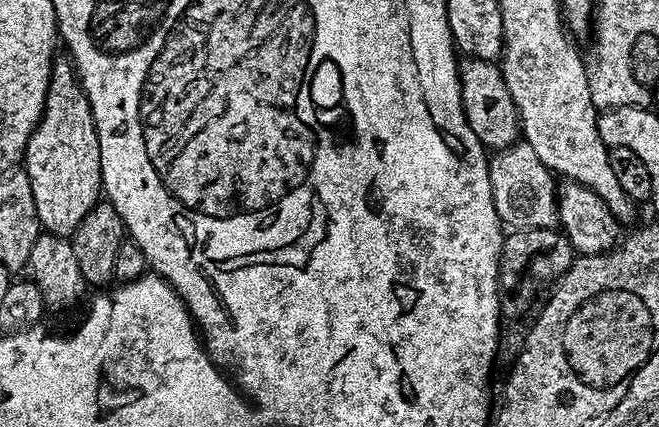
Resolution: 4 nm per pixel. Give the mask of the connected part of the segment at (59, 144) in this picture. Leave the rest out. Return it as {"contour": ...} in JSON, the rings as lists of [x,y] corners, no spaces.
{"contour":[[[57,59],[52,65],[52,77],[44,103],[44,113],[28,143],[28,151],[22,161],[23,171],[30,178],[30,190],[34,190],[34,206],[43,231],[53,232],[55,236],[70,238],[78,230],[82,218],[101,199],[100,147],[96,123],[90,110],[88,96],[76,76],[75,67],[67,59]]]}

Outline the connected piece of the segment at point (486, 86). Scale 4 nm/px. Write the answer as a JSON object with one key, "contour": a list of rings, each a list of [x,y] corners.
{"contour":[[[464,58],[460,65],[460,89],[466,120],[470,122],[470,130],[478,134],[485,149],[499,150],[508,148],[521,139],[520,115],[516,109],[514,98],[510,98],[510,90],[506,90],[504,75],[500,73],[499,63],[491,60],[473,60]]]}

